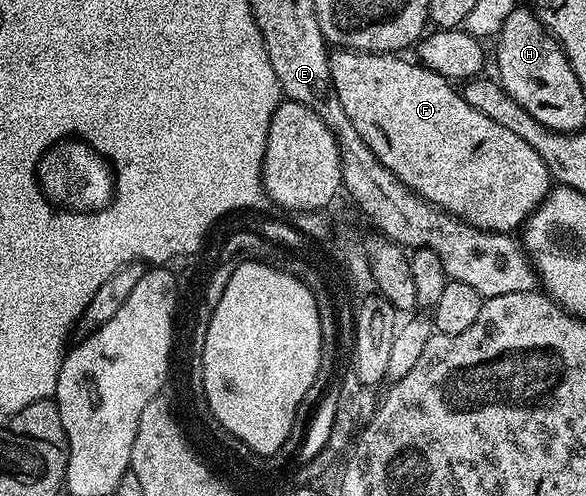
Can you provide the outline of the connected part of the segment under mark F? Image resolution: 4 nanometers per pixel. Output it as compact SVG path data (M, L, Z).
M335 49L329 58L333 89L341 97L345 117L353 121L361 141L377 153L377 161L422 199L466 219L471 227L511 233L526 223L551 192L553 180L545 161L541 161L541 153L517 133L505 129L505 125L485 117L485 113L477 113L452 80L433 73L418 61L399 59L403 57L395 53Z

